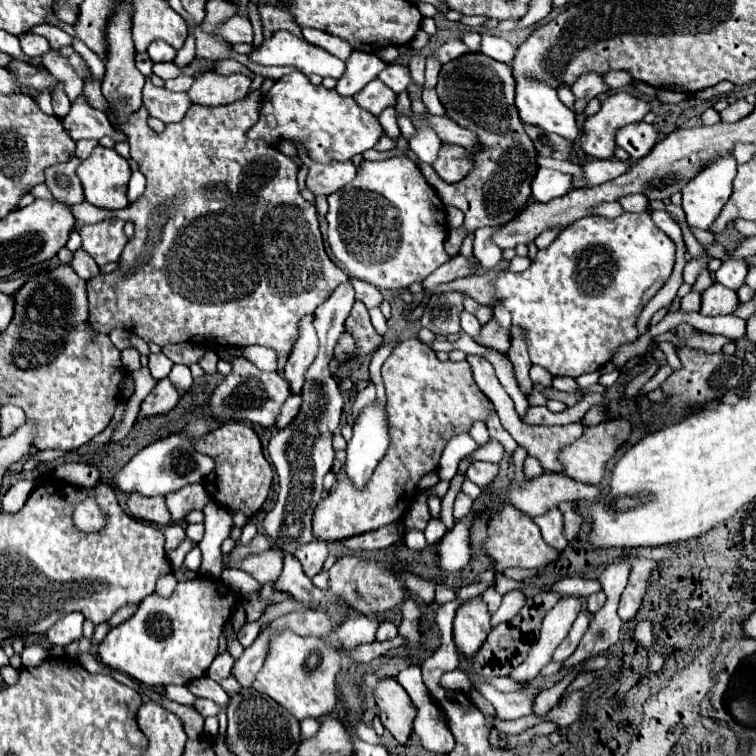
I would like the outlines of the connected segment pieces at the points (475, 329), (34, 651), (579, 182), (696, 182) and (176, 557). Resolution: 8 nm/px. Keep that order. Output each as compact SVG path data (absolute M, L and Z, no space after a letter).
M461 312L461 328L463 328L471 338L475 338L475 336L479 336L481 324L479 324L479 320L477 320L473 314Z
M31 644L31 646L27 646L27 648L21 652L21 664L23 664L23 668L31 668L31 666L27 666L27 664L39 666L45 658L47 658L47 652L45 652L45 648L39 646L39 644Z
M589 160L581 166L581 176L571 176L571 188L591 188L613 180L629 170L629 162L621 160Z
M729 154L709 164L683 188L683 210L691 226L707 230L715 222L731 196L735 174L737 162Z
M187 538L179 548L175 548L175 550L171 550L171 552L167 552L167 558L169 558L169 562L171 562L173 570L179 570L179 568L183 566L185 554L187 554L191 548L193 548L193 542Z

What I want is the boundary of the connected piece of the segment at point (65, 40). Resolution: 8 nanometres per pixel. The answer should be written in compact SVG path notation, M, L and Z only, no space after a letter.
M51 24L35 26L31 32L39 34L39 36L45 36L45 38L49 40L49 44L51 44L51 50L61 50L63 46L69 46L69 44L73 42L73 38L71 38L67 32L63 32L63 30L57 28L57 26L51 26Z

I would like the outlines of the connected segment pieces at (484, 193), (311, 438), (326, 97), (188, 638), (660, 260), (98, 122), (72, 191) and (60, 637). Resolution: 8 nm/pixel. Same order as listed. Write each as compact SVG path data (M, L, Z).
M463 54L461 58L455 58L447 64L441 66L441 72L439 72L439 82L437 82L437 94L439 94L439 100L441 104L445 106L447 110L447 116L453 118L455 122L459 122L459 126L471 130L471 132L477 132L477 138L483 146L481 152L471 152L471 160L475 162L475 168L481 166L481 162L489 162L491 166L487 168L487 172L491 170L491 178L493 178L493 184L501 186L499 194L497 190L485 190L485 188L477 188L473 182L471 182L471 176L467 176L465 180L461 182L448 184L439 178L435 170L428 164L421 162L420 170L427 180L428 184L439 194L443 204L445 206L455 206L459 208L463 214L465 214L465 222L463 225L456 229L450 229L448 237L445 241L444 248L450 257L457 255L460 251L466 235L475 232L477 228L481 226L501 226L505 222L509 222L513 218L513 214L517 214L525 202L529 200L531 196L531 180L535 176L535 170L539 168L535 158L537 158L537 152L533 148L533 142L529 140L529 136L525 134L525 128L523 128L523 122L519 120L519 114L517 114L517 108L515 108L515 80L513 80L513 74L511 74L511 66L509 64L503 64L503 62L497 62L485 54Z
M349 284L339 286L331 294L327 302L323 302L315 310L315 330L319 338L319 354L315 362L307 370L305 386L303 386L303 406L297 418L283 430L277 430L269 442L269 456L279 476L279 494L273 510L263 520L263 530L271 538L273 550L281 550L287 554L293 554L299 546L313 540L311 532L311 520L315 506L323 498L323 478L333 466L333 448L331 438L341 422L341 408L343 398L337 390L337 382L329 372L331 354L335 348L335 342L339 340L339 334L345 330L343 322L351 312L355 298L353 288Z
M299 70L279 78L271 86L263 98L259 120L247 132L249 138L261 138L271 146L277 146L281 140L291 140L295 146L301 144L307 150L307 156L321 164L331 160L351 160L373 148L383 134L385 130L377 116L359 108L353 98L343 98L335 90L327 90L323 84L311 84Z
M203 576L195 580L179 582L169 598L161 598L159 594L147 596L129 620L109 630L105 640L99 644L97 654L105 666L125 672L147 686L185 684L189 680L195 680L207 674L213 658L217 656L217 646L219 646L223 626L229 620L231 608L235 604L237 604L237 594L231 588L227 588L223 582L213 582Z
M647 212L621 214L615 220L587 216L567 226L555 242L537 252L535 262L525 272L501 272L497 278L497 304L503 304L517 326L527 332L531 362L543 366L553 376L571 376L595 372L607 364L623 346L637 340L637 318L645 304L669 280L675 266L673 240L655 226Z
M83 96L71 106L71 112L63 118L63 126L75 142L81 138L99 140L103 136L111 136L116 142L126 140L123 133L113 130L113 126L107 122L107 114L91 108Z
M71 158L63 164L55 164L45 170L45 184L53 192L53 196L59 202L69 202L69 204L79 204L83 202L83 188L81 182L75 174L77 166L81 164L79 158Z
M71 612L65 618L61 618L59 622L55 622L49 630L47 630L47 638L51 644L55 646L67 646L75 640L83 638L83 614L79 612Z

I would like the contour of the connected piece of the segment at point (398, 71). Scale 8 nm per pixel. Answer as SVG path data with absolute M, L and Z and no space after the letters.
M389 64L385 70L381 70L377 74L377 78L387 84L395 94L399 94L401 90L407 90L409 84L409 70L403 64Z

